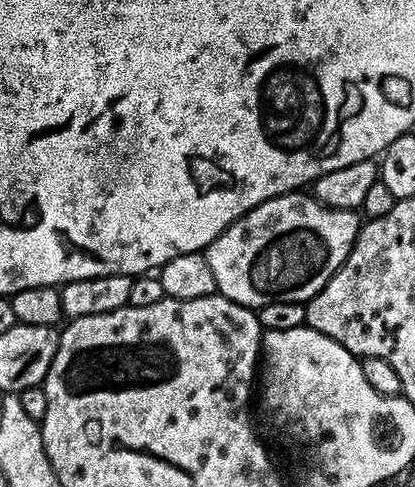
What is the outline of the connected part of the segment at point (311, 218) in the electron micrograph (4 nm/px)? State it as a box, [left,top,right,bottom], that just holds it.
[204,192,362,308]

